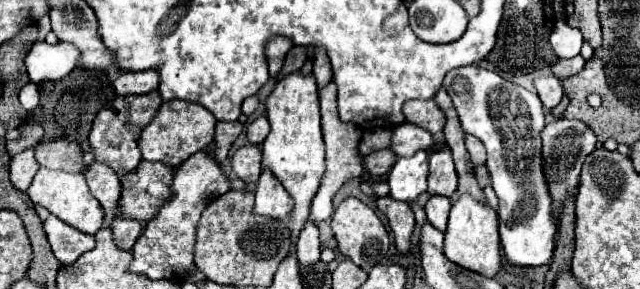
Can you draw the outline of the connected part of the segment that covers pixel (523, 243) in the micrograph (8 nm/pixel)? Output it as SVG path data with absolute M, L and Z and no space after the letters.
M477 65L449 71L443 87L453 99L463 131L475 135L487 149L485 165L499 197L499 233L509 263L521 267L547 265L555 251L557 225L551 213L553 199L543 175L539 133L545 127L545 115L539 95Z

